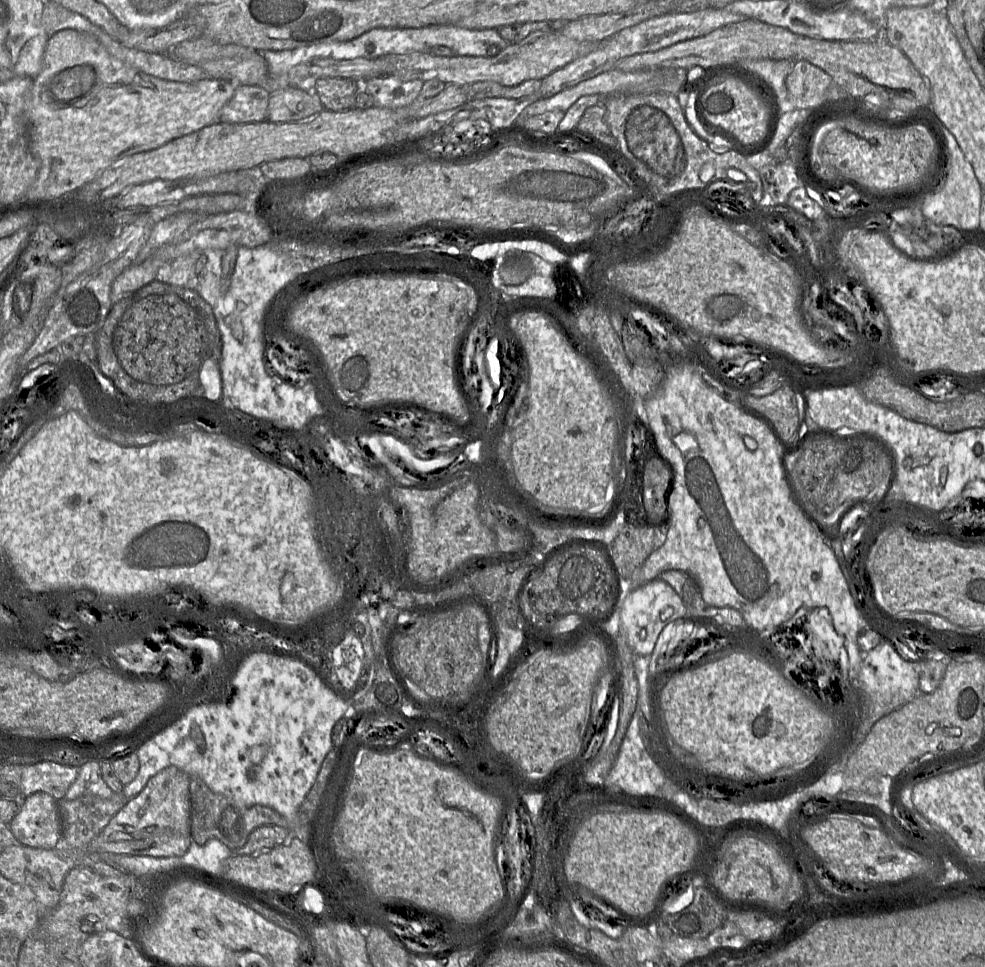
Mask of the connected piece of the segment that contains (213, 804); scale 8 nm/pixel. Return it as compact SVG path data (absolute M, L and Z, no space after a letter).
M198 776L189 777L191 840L197 844L204 845L210 839L217 839L232 851L243 846L249 835L258 827L287 827L284 817L274 809L262 805L240 805L233 799L211 790Z

